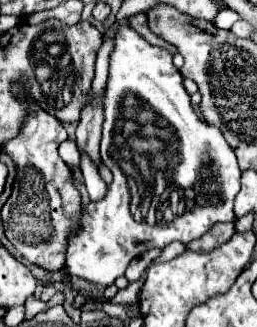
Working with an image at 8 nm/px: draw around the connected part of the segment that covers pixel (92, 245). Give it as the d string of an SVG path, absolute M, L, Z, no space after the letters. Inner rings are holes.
M121 27L115 35L105 95L101 161L111 169L113 183L101 201L93 201L81 209L79 229L67 237L65 269L73 277L109 287L125 273L135 253L145 253L151 247L163 249L171 241L187 245L215 223L237 219L233 199L239 193L241 169L233 149L217 127L205 123L193 111L181 73L173 67L173 57L165 49L149 45L133 27ZM129 93L143 105L153 107L177 131L177 155L181 161L171 175L143 175L143 167L147 165L127 163L125 111Z

